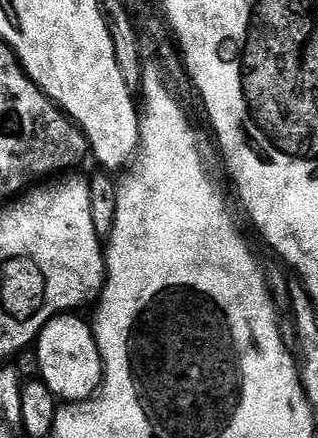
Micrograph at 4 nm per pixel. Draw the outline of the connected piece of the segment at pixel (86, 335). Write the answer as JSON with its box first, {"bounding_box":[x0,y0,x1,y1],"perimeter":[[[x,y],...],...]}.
{"bounding_box":[35,312,105,404],"perimeter":[[[77,312],[57,314],[41,329],[41,334],[35,343],[39,358],[40,381],[45,382],[47,388],[51,388],[54,396],[65,404],[90,401],[100,391],[101,383],[105,381],[105,369],[103,368],[97,337],[93,335],[92,325],[88,321],[84,322],[80,318],[81,316]]]}

